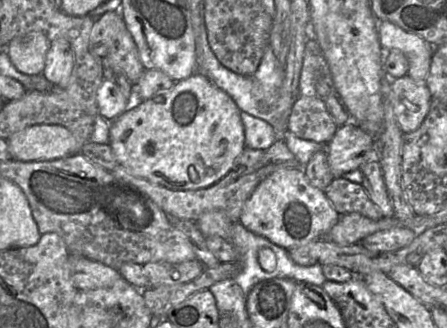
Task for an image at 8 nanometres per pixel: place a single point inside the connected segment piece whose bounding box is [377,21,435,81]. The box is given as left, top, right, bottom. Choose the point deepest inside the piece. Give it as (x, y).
(418, 51)

